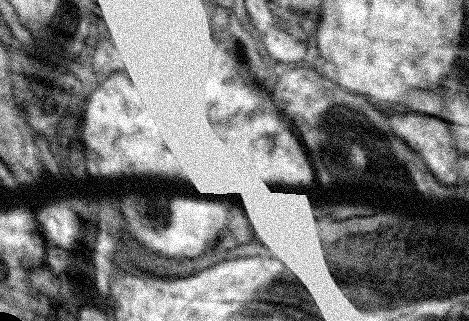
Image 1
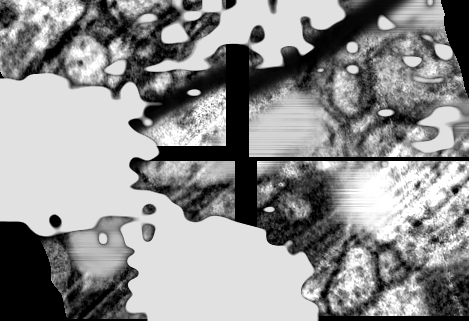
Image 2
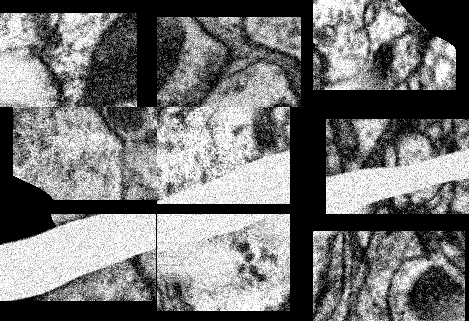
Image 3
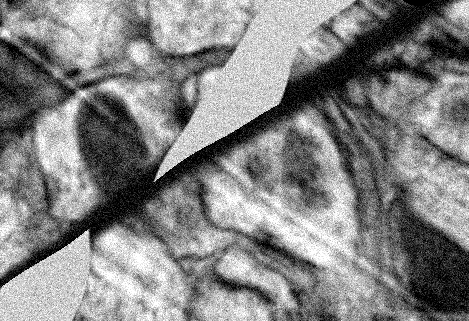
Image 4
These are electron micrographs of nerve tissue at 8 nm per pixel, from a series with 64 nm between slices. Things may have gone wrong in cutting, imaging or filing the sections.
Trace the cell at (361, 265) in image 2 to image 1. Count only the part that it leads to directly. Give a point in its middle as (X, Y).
(429, 136)

